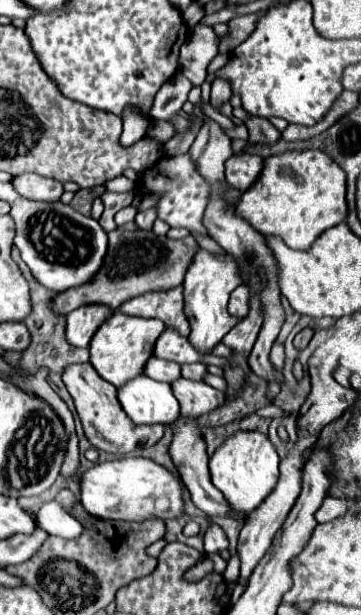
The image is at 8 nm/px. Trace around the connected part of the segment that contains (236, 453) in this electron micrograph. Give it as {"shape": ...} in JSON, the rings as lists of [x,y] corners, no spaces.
{"shape":[[[236,432],[230,436],[210,458],[210,478],[212,484],[224,494],[232,512],[250,514],[276,486],[280,458],[268,436],[260,432]]]}

